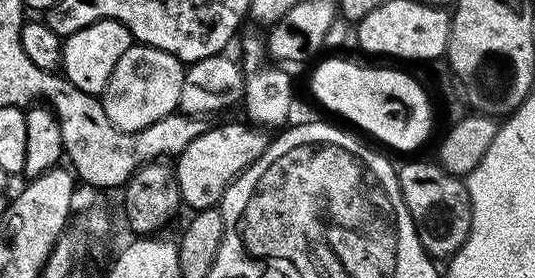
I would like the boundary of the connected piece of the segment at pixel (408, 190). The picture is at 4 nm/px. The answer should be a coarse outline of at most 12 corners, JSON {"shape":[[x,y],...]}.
{"shape":[[424,159],[399,164],[424,252],[451,260],[470,233],[467,182]]}

